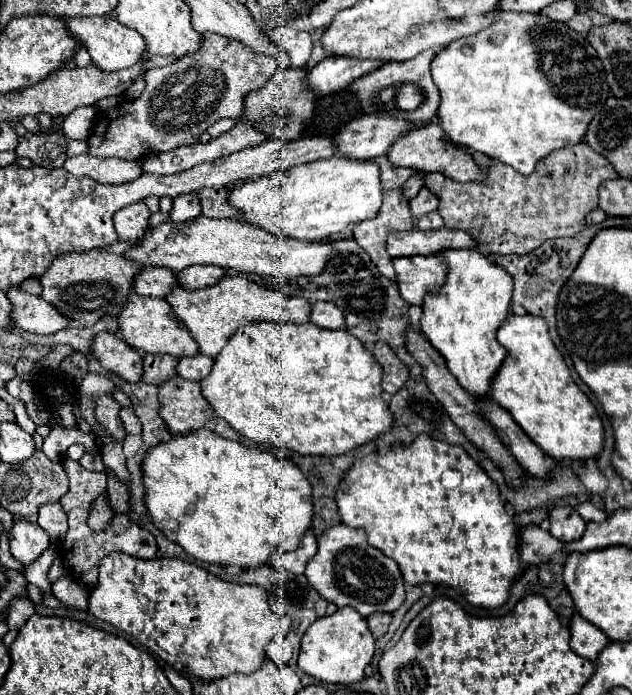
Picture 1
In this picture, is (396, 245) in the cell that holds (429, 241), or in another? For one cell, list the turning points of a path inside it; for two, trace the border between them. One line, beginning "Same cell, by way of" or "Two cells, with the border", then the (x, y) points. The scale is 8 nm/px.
Same cell, by way of (412, 240)

